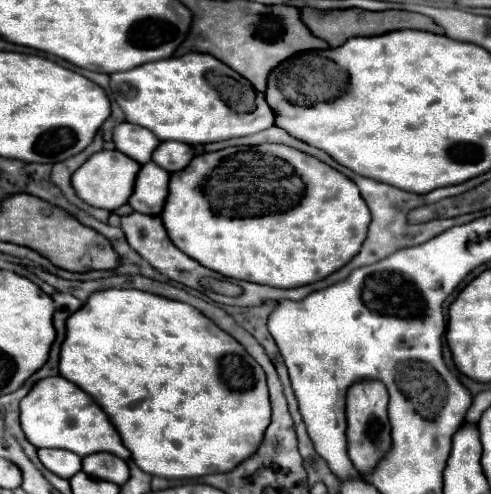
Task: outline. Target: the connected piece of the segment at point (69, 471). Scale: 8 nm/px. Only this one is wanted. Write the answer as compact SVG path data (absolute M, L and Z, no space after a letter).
M40 448L38 450L40 462L54 472L60 478L72 478L80 468L82 468L82 458L76 456L74 452L68 450L48 450L48 448Z

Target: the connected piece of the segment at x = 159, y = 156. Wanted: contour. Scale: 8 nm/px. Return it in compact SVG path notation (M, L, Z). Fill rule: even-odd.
M162 142L152 154L152 160L168 172L184 170L192 158L194 158L194 148L182 142Z

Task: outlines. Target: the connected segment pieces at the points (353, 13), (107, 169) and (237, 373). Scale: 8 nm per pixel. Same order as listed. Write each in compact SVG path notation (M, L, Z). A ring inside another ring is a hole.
M302 8L302 20L310 28L310 32L322 40L326 40L332 48L344 44L352 36L370 36L370 34L384 34L390 30L406 30L406 28L416 28L416 30L428 30L436 34L444 34L442 26L436 26L436 22L424 14L416 12L404 12L404 10L384 10L384 12L368 12L368 10L358 10L358 8L348 8L348 10L316 10L316 8Z
M100 150L92 154L74 174L72 174L72 186L76 188L76 194L96 208L106 208L110 212L118 210L122 204L128 202L130 194L134 192L136 174L140 172L140 164L132 160L130 156L118 152L118 150Z
M134 288L94 292L66 322L60 374L88 392L110 416L132 460L162 478L196 478L230 472L260 446L270 424L270 396L262 366L194 306Z

